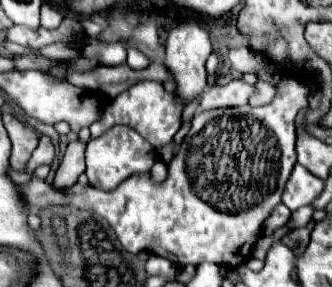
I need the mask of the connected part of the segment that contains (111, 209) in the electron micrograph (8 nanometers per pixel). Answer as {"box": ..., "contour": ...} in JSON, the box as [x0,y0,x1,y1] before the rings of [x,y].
{"box":[22,75,310,267],"contour":[[[284,75],[276,85],[276,97],[268,105],[214,109],[194,115],[188,135],[168,165],[168,177],[160,185],[152,183],[148,175],[132,175],[114,191],[100,191],[90,185],[74,185],[70,191],[58,193],[50,183],[34,177],[28,183],[28,191],[22,191],[22,195],[28,205],[36,205],[38,209],[48,205],[78,207],[104,217],[114,229],[120,245],[132,255],[138,251],[150,251],[160,257],[168,255],[168,259],[180,267],[198,265],[202,261],[236,267],[250,257],[252,247],[260,237],[264,219],[280,203],[280,195],[296,163],[294,121],[300,109],[308,105],[308,93],[310,91],[302,81]]]}

